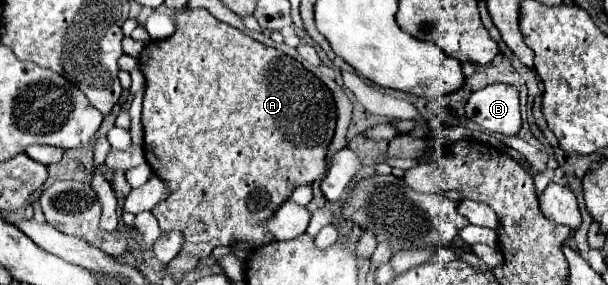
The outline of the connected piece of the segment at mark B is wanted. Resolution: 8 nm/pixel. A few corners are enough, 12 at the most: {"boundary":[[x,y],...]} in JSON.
{"boundary":[[490,84],[470,96],[466,116],[504,136],[522,128],[520,94]]}

